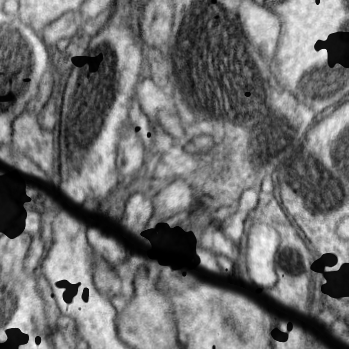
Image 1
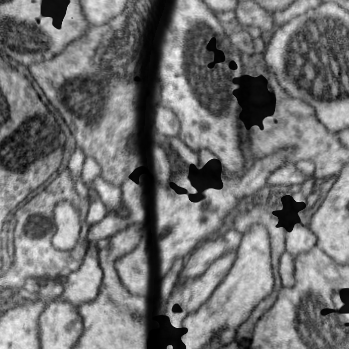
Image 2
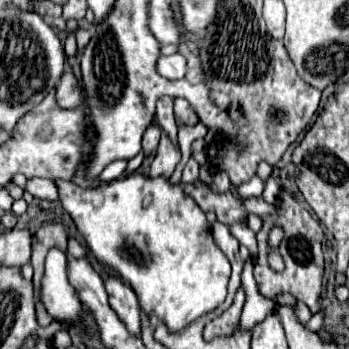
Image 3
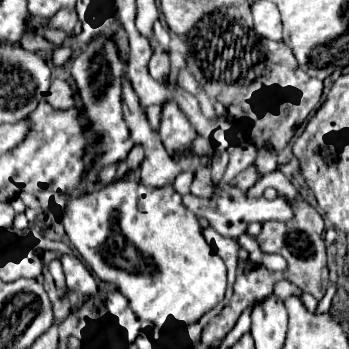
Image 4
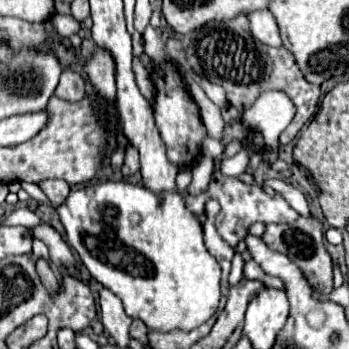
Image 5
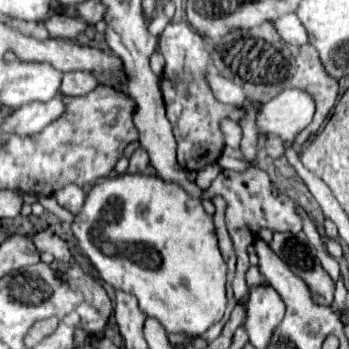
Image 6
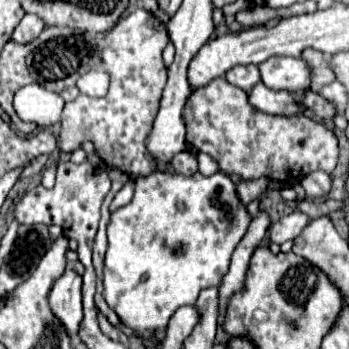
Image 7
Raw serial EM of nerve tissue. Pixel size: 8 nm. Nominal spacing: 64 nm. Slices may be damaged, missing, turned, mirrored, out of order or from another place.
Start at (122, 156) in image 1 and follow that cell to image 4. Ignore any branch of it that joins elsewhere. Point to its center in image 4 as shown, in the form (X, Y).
(136, 156)

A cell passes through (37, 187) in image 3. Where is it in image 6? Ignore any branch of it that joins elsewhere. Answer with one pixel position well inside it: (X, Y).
(71, 198)

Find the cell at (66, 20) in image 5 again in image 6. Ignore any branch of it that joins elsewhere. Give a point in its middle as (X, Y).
(60, 27)

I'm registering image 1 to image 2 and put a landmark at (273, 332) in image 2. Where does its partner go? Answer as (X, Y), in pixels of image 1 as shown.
(33, 315)

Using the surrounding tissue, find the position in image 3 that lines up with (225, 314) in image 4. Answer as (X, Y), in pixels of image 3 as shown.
(227, 320)

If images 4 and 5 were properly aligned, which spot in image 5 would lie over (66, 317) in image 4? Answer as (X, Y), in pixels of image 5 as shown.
(54, 303)

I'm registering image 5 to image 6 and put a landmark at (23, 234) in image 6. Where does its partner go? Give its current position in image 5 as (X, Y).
(11, 219)

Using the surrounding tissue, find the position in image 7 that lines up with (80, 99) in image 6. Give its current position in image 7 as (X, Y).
(244, 93)

